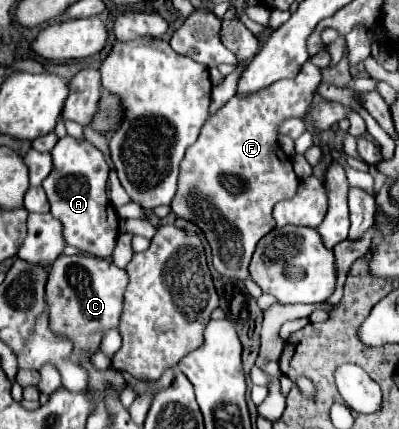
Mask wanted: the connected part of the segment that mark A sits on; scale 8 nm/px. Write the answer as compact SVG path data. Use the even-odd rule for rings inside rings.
M64 137L52 149L54 169L44 179L42 187L50 201L50 213L64 225L64 239L68 245L96 257L110 257L118 237L118 217L106 197L106 177L110 167L102 153L88 141Z

